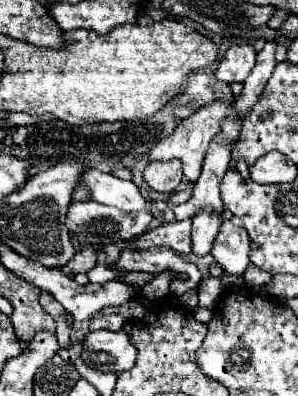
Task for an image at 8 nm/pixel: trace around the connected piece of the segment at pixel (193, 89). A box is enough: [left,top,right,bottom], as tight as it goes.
[175,73,235,119]

